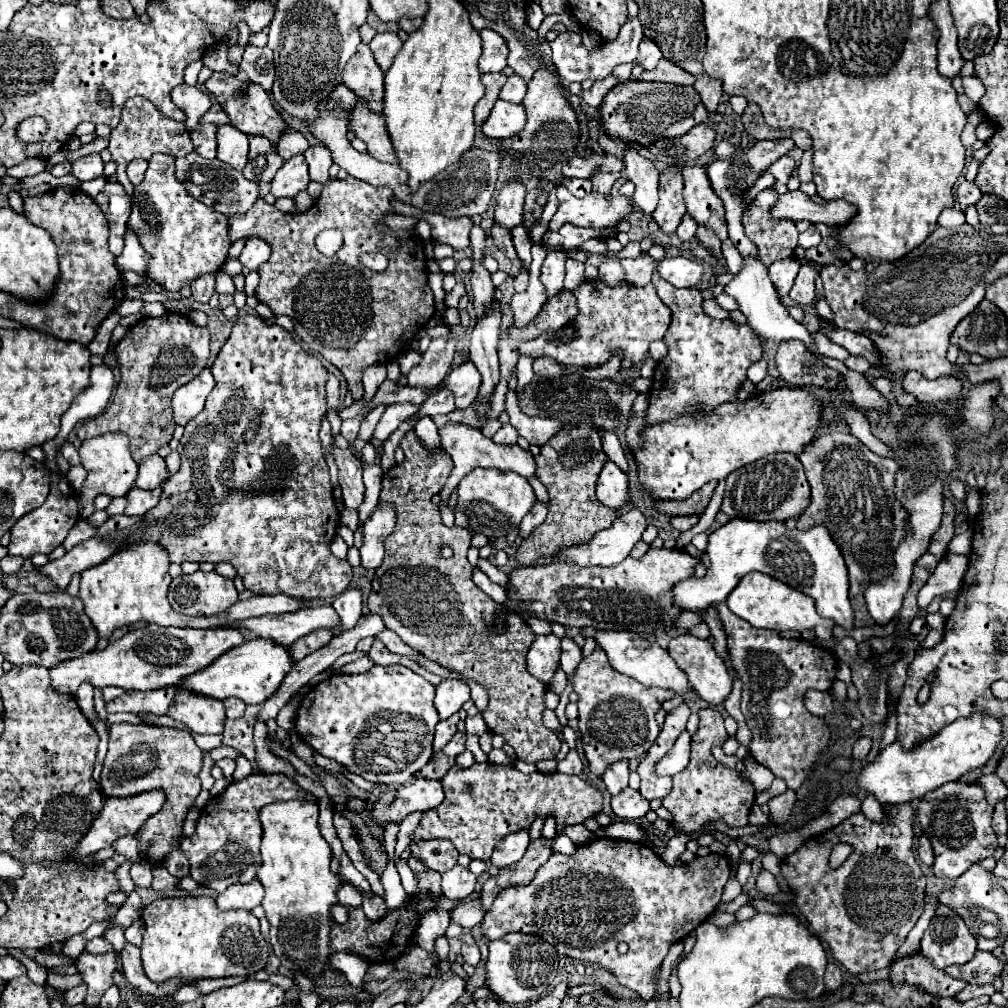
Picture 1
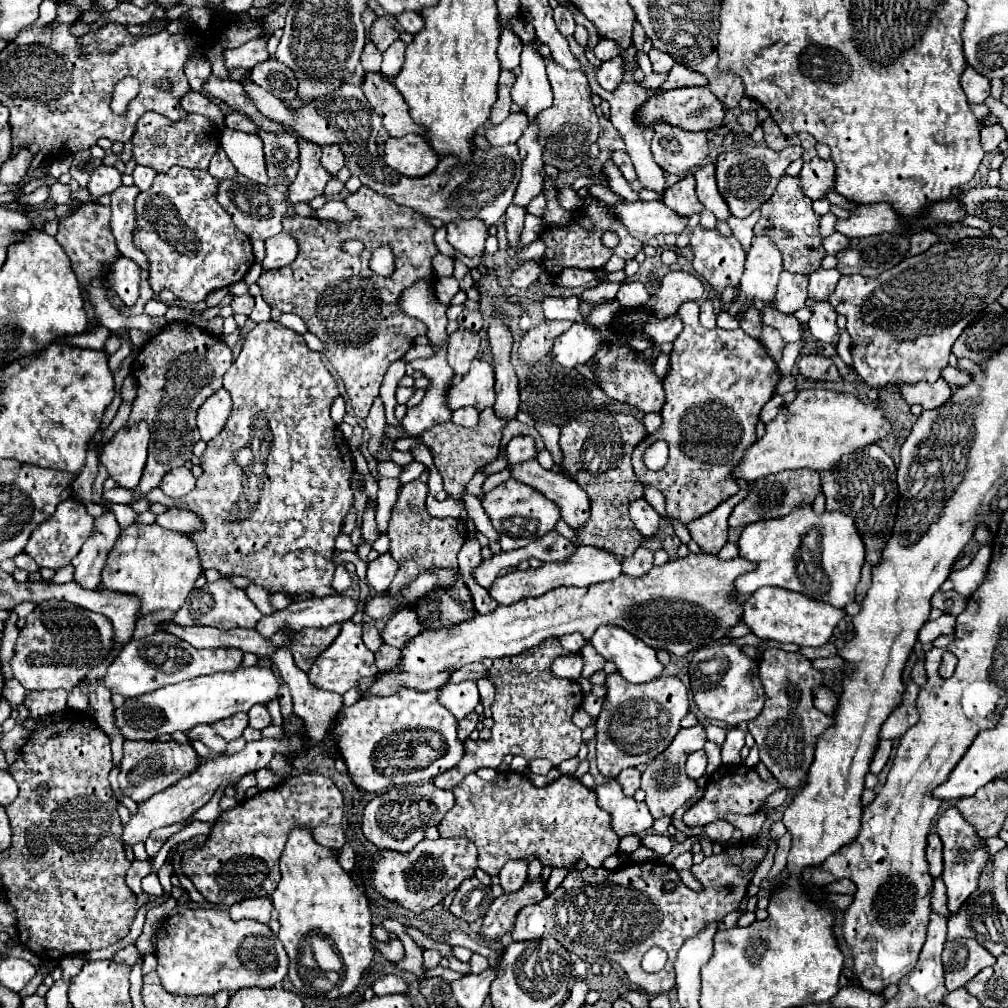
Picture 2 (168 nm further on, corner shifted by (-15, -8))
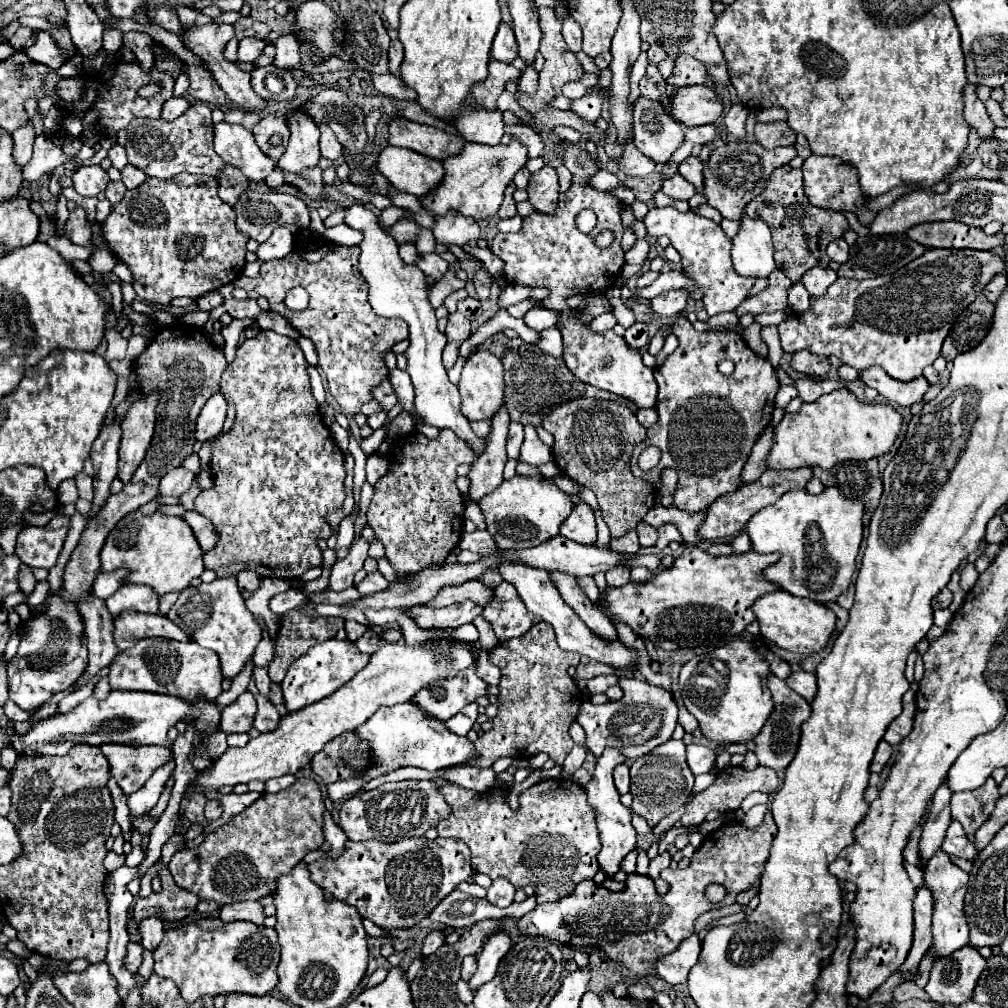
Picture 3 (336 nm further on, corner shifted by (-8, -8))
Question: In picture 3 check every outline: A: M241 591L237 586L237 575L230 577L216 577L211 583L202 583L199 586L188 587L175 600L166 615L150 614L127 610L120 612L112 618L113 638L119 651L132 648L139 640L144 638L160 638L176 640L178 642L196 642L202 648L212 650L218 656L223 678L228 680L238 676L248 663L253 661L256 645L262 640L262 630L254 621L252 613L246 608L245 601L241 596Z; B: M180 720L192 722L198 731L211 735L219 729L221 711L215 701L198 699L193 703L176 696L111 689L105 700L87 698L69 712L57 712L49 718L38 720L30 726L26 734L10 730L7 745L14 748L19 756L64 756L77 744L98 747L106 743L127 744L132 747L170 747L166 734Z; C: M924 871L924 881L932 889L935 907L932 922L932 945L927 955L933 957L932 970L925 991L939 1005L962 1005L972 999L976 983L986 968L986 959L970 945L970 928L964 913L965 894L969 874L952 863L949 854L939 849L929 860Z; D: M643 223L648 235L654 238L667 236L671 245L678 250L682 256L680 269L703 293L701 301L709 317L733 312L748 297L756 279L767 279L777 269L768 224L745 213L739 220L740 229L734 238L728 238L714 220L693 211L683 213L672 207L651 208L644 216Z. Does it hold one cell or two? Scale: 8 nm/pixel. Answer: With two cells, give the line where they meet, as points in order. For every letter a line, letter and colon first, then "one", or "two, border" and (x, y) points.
A: two, border (165, 617), (168, 617), (180, 627), (191, 640)
B: one
C: two, border (970, 946), (960, 947), (950, 955), (933, 961)
D: two, border (731, 238), (730, 259), (732, 266), (741, 275), (752, 276), (755, 279)

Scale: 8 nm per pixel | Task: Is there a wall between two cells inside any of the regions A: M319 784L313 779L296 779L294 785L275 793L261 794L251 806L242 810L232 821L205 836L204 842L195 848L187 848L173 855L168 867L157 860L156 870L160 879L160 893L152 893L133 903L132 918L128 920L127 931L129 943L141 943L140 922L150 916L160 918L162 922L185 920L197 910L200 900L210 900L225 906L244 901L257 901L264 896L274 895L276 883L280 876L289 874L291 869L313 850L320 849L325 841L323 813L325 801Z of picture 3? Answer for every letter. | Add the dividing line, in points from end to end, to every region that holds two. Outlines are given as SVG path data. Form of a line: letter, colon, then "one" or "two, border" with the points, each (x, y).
A: two, border (166, 867), (178, 885), (195, 893), (201, 899)

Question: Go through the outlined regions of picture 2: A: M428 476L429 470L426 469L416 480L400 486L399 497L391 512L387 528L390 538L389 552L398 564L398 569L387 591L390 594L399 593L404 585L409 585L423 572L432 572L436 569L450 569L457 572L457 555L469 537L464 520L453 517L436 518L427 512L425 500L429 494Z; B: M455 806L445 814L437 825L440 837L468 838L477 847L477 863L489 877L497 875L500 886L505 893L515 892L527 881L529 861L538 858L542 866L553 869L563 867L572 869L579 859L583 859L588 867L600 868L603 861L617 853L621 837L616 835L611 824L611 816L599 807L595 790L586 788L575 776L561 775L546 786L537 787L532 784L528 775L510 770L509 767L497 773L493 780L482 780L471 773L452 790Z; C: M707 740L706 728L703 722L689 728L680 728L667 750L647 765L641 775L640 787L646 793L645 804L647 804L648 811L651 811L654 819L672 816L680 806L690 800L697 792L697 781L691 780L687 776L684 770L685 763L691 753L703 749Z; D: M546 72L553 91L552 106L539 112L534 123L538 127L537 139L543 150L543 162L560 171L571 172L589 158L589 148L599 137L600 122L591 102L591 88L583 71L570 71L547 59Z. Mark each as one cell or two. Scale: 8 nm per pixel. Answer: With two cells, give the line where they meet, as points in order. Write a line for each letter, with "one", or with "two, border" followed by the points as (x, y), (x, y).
A: one
B: two, border (527, 862), (522, 858), (511, 858), (500, 868), (498, 874)
C: one
D: one

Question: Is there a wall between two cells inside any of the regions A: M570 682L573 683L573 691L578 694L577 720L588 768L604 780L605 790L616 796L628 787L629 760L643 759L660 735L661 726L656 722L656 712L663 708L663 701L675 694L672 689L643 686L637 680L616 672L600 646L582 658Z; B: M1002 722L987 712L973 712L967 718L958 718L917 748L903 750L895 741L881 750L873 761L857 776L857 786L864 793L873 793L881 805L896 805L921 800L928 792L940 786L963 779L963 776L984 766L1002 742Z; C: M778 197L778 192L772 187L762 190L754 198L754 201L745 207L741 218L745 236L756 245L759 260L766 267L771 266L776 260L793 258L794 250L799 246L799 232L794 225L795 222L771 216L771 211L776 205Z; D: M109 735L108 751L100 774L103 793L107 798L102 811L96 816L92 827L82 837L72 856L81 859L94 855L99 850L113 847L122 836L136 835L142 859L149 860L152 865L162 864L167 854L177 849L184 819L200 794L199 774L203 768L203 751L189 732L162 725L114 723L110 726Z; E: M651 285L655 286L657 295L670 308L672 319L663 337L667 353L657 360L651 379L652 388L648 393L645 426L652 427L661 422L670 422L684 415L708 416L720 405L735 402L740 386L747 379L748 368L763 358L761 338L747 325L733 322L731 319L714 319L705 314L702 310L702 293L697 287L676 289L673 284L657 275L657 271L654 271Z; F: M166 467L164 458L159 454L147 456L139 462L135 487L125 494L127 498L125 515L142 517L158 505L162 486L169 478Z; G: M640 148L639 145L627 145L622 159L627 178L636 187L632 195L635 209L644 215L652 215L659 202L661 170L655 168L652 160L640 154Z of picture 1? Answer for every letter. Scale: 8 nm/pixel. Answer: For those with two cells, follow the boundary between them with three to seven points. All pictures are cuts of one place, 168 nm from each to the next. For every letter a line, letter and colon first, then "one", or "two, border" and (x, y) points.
A: two, border (628, 760), (617, 759), (604, 770), (601, 777)
B: one
C: one
D: two, border (107, 797), (134, 795), (155, 787), (163, 790), (166, 794), (163, 805), (136, 834)
E: one
F: two, border (135, 487), (138, 486), (143, 489), (161, 487)
G: one

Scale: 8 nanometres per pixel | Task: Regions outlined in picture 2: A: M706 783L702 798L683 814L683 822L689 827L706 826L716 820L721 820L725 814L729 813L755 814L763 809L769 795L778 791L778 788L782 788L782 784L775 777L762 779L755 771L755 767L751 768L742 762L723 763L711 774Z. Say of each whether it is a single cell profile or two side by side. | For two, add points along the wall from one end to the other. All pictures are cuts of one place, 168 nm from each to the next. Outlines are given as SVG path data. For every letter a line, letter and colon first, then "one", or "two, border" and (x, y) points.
A: one

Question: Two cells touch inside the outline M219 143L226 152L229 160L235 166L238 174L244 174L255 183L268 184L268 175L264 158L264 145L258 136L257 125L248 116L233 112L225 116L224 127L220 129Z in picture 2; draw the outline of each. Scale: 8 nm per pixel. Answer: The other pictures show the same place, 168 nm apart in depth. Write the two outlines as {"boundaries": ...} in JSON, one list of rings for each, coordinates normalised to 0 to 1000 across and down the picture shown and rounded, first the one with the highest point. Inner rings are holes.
{"boundaries":[[[[233,110],[223,115],[222,126],[243,132],[256,132],[255,124],[249,118],[246,118],[246,115],[242,115],[242,113],[237,113],[237,111]]],[[[221,126],[217,142],[236,173],[242,173],[253,182],[266,183],[262,144],[256,132],[243,132]]]]}

